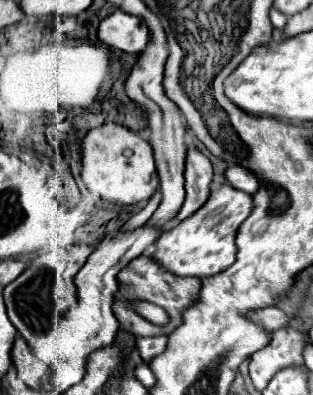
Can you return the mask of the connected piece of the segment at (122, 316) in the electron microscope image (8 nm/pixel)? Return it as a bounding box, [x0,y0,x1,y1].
[114,256,202,336]

